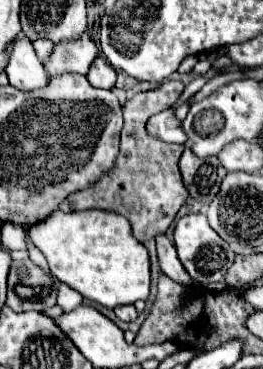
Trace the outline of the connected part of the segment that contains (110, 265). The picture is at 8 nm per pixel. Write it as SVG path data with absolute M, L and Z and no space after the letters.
M99 209L71 211L71 213L55 211L45 221L41 221L29 229L29 239L45 255L49 269L61 283L79 291L83 297L87 297L95 303L101 303L103 307L113 309L117 305L135 303L137 299L145 301L149 295L149 253L143 247L143 243L139 243L131 235L129 221L119 213L99 211Z

